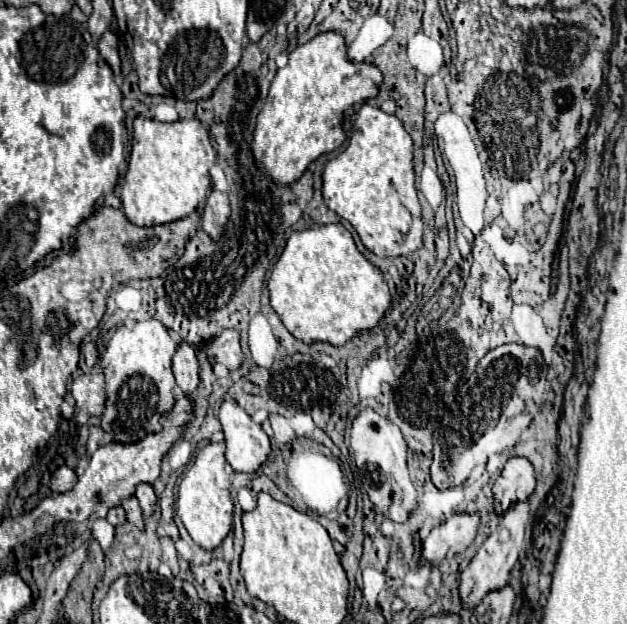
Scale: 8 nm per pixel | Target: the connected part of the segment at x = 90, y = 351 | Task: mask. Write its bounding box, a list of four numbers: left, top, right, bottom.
[82,341,98,367]

